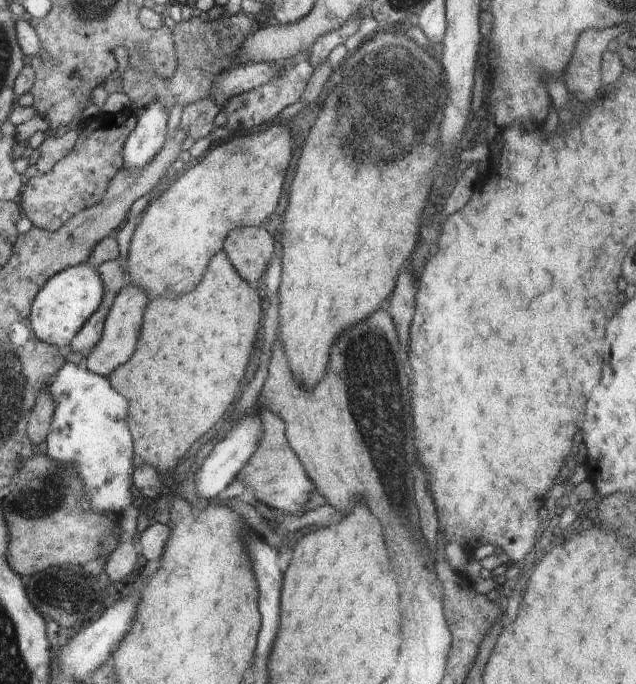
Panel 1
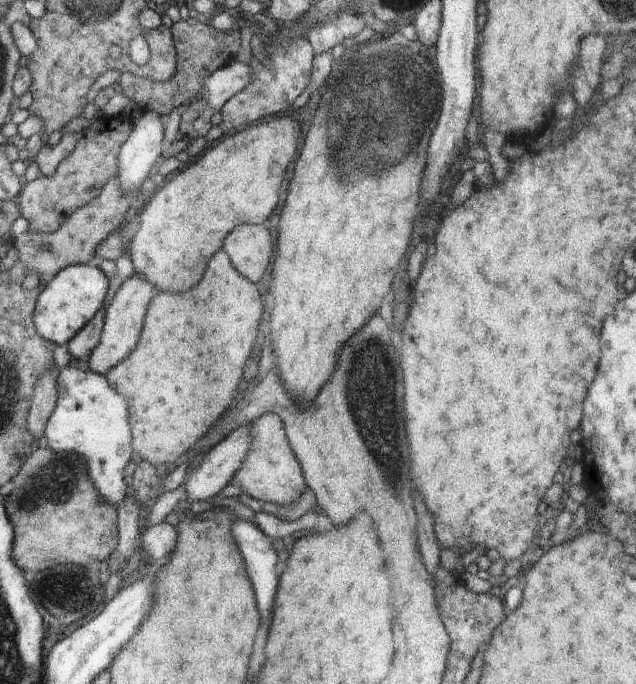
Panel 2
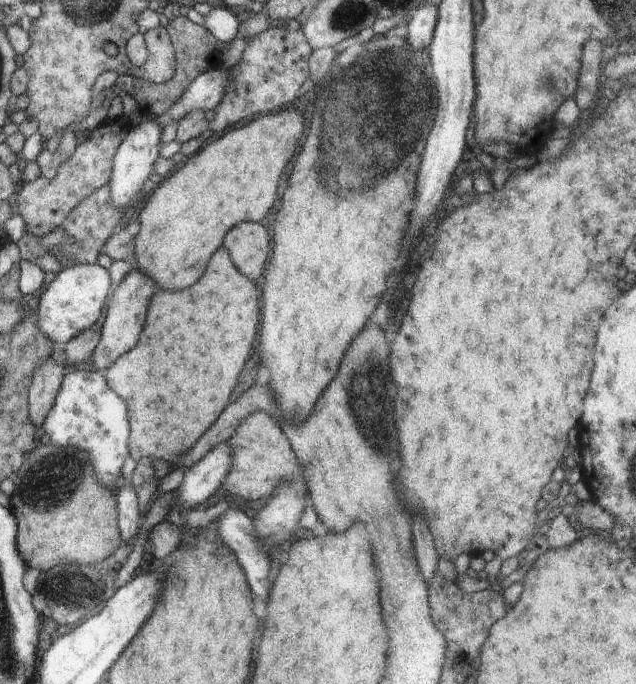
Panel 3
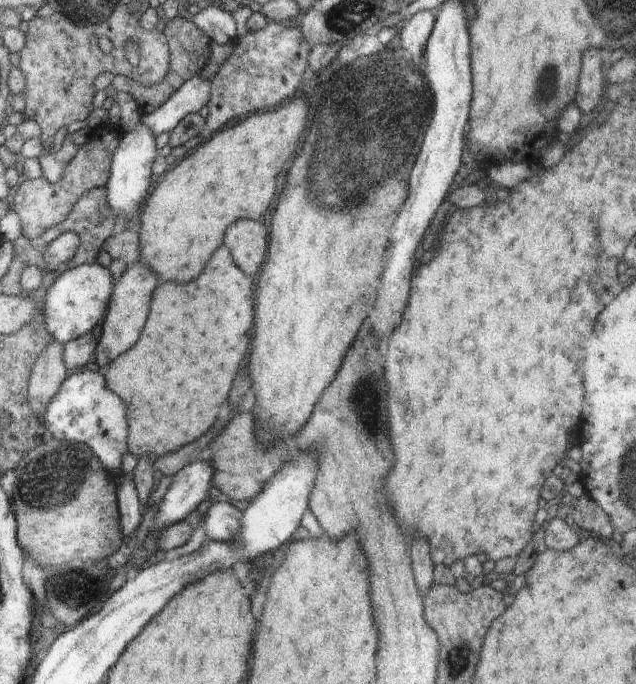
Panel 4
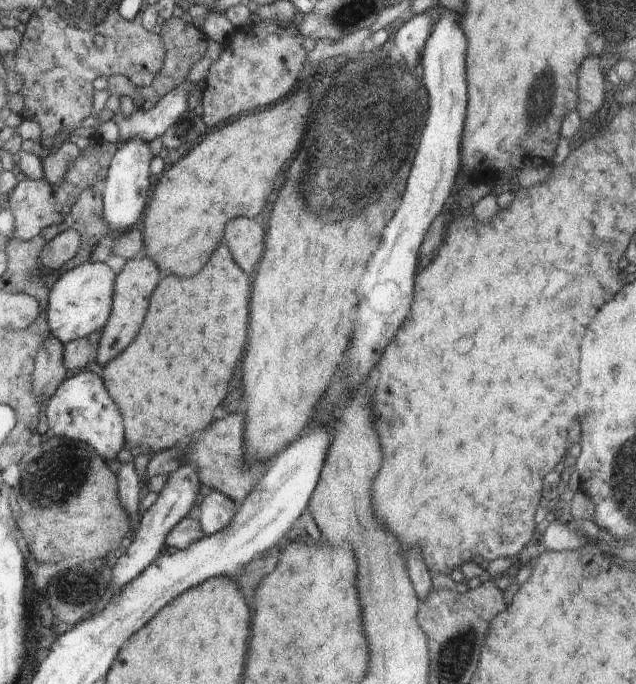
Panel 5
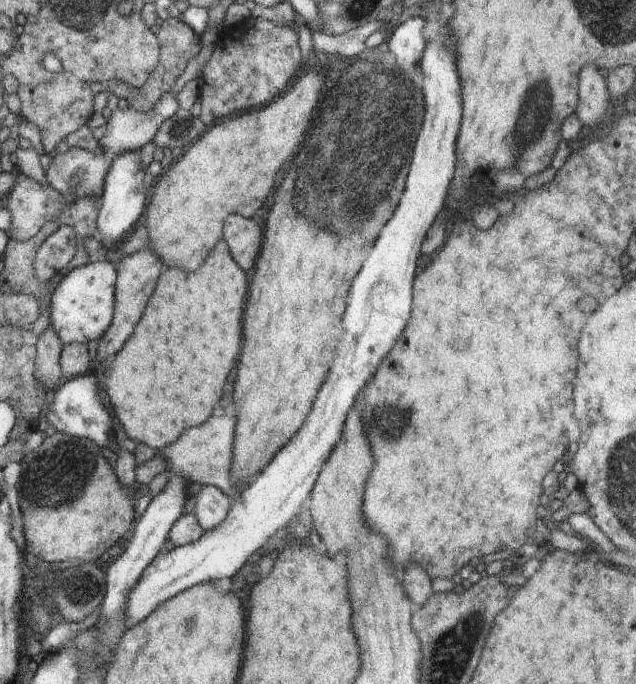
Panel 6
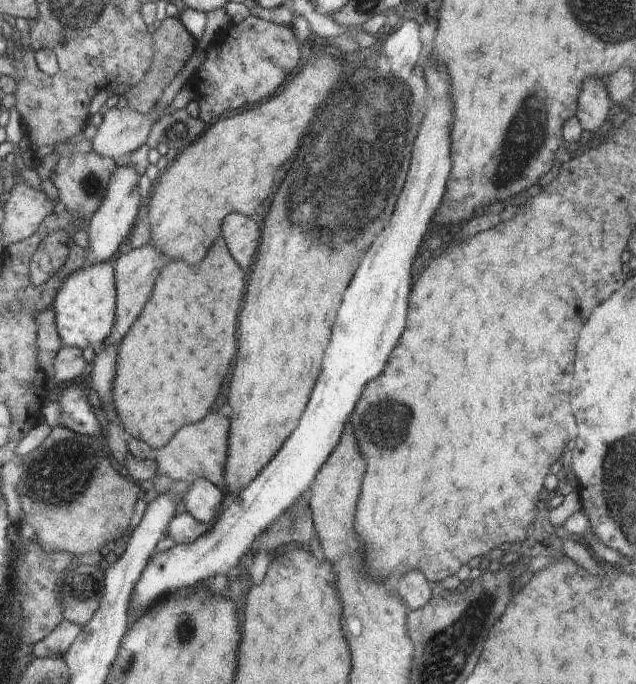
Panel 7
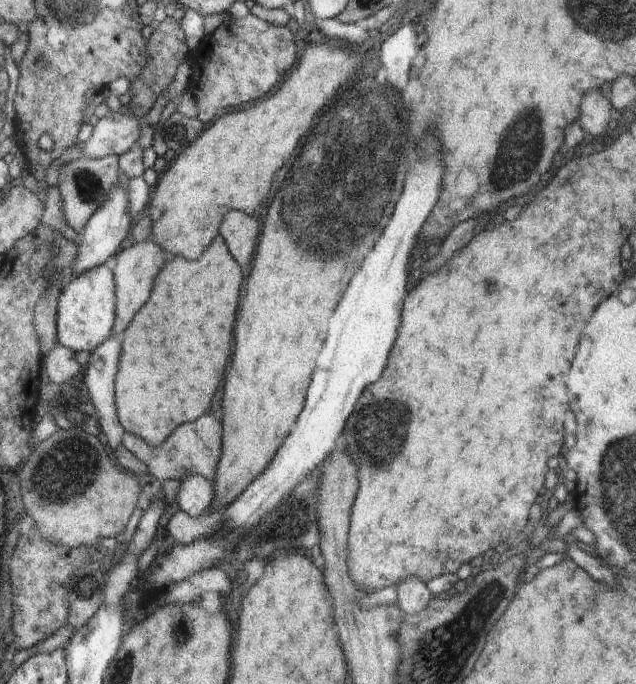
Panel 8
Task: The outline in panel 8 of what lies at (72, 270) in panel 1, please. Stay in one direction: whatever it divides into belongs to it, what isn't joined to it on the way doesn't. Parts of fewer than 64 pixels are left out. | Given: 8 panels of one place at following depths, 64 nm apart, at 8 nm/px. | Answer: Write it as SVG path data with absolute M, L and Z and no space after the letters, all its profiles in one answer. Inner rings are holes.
M111 263L105 265L96 266L86 273L80 274L76 277L70 277L67 279L67 283L62 286L60 296L58 296L57 302L57 337L58 344L73 350L75 353L84 350L84 352L92 352L97 346L100 346L108 337L111 336L112 327L115 321L115 280L112 272Z

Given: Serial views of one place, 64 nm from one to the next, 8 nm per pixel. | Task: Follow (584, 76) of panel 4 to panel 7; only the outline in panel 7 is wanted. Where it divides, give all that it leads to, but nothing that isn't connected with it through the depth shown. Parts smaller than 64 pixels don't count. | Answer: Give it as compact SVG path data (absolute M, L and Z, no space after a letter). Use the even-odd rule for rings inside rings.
M586 80L578 98L578 112L575 117L584 131L596 133L608 119L612 105L606 88L600 82Z

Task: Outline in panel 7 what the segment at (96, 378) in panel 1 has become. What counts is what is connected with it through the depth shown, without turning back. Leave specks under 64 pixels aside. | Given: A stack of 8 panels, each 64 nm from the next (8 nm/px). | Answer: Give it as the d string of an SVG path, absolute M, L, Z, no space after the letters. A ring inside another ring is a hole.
M68 383L66 390L60 394L57 403L61 412L60 426L77 432L78 434L93 436L103 440L99 419L91 411L93 393L87 395L87 388L84 384L76 385Z

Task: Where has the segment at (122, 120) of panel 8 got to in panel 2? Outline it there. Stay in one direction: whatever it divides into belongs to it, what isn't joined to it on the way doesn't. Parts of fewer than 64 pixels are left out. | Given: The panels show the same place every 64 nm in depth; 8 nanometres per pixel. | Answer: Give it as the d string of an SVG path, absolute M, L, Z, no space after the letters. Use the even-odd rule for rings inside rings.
M233 61L229 65L224 65L220 70L212 72L200 88L199 99L215 112L221 111L224 103L237 92L244 90L252 82L252 68L250 64Z

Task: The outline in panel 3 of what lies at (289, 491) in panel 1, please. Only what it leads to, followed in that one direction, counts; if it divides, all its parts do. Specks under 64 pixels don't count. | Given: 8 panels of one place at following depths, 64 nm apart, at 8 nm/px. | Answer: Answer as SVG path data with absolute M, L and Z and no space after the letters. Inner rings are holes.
M254 412L242 420L234 436L227 442L232 448L232 468L222 480L221 490L227 494L236 494L238 498L256 500L257 498L274 498L274 490L284 480L299 482L302 480L301 464L287 435L282 431L278 420L265 412Z

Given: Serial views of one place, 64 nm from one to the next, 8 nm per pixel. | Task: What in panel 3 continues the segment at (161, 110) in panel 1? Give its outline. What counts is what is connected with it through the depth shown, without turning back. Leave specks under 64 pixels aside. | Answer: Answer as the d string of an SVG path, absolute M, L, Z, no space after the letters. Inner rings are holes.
M156 117L145 118L133 128L128 128L126 138L118 146L113 158L112 174L110 179L110 200L118 208L133 205L139 198L144 182L149 177L155 177L154 163L160 156L162 143L160 141L163 128L156 121Z

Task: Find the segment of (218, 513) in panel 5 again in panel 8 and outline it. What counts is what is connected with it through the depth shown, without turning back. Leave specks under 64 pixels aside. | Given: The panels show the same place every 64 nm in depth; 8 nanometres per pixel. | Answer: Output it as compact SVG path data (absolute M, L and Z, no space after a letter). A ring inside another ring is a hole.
M186 474L180 481L176 492L176 502L180 511L186 512L192 518L200 518L208 514L214 502L214 484L199 474Z

